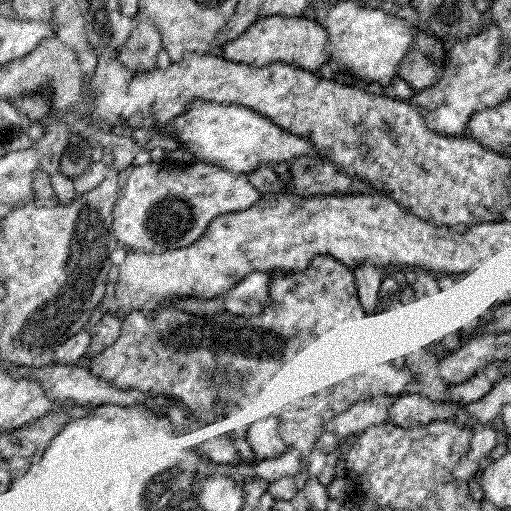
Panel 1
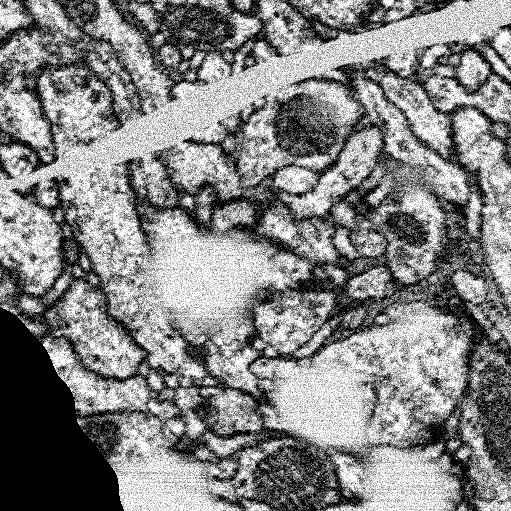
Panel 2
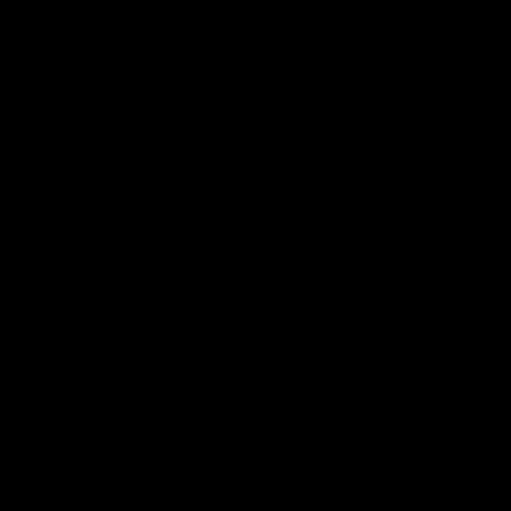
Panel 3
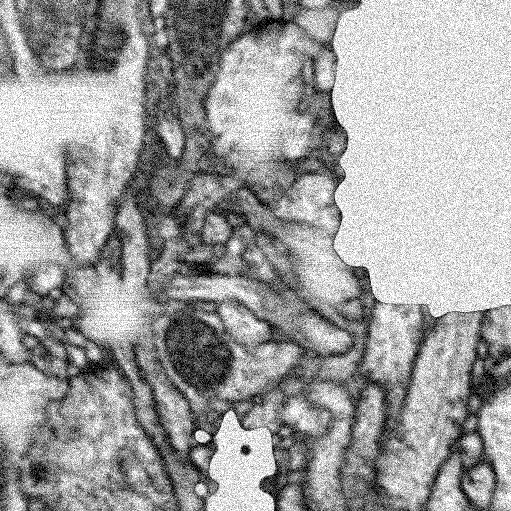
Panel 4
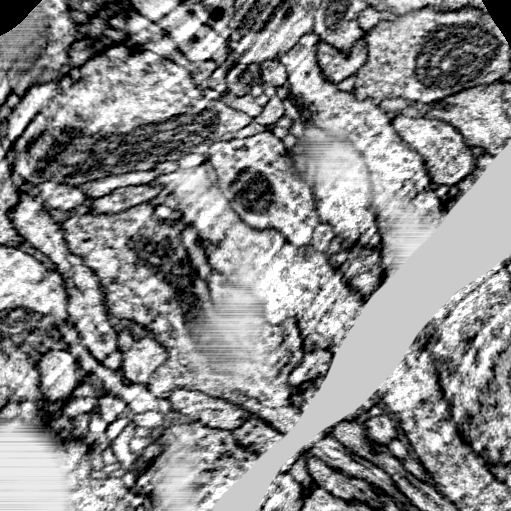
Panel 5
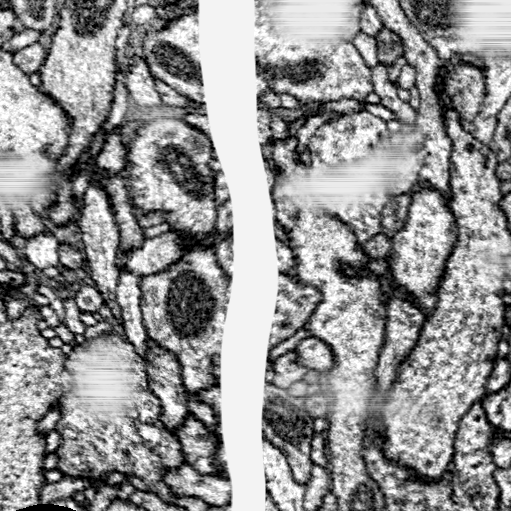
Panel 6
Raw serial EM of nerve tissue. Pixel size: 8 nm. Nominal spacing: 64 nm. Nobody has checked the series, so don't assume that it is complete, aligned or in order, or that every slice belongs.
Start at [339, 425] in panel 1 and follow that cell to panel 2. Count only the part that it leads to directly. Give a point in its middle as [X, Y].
[448, 182]

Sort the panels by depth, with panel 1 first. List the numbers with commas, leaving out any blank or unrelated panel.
1, 5, 6, 2, 4

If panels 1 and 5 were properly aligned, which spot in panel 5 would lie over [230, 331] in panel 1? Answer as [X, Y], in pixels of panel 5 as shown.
[194, 302]

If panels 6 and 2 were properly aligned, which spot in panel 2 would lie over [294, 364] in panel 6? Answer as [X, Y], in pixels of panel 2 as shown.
[214, 75]

